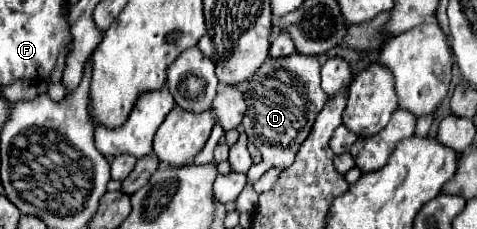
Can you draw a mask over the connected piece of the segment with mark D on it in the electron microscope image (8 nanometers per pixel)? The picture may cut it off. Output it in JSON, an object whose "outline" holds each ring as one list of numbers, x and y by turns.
{"outline":[[297,52,287,58,269,58,249,80,249,90,245,92,247,112,243,116,243,126,249,142,255,144,261,152,261,162,255,168,259,170,259,174,271,168,289,168,289,164,293,164,295,160,299,146,309,136,317,112,321,112,329,98,321,90,319,68,321,64,317,56,303,56]]}

